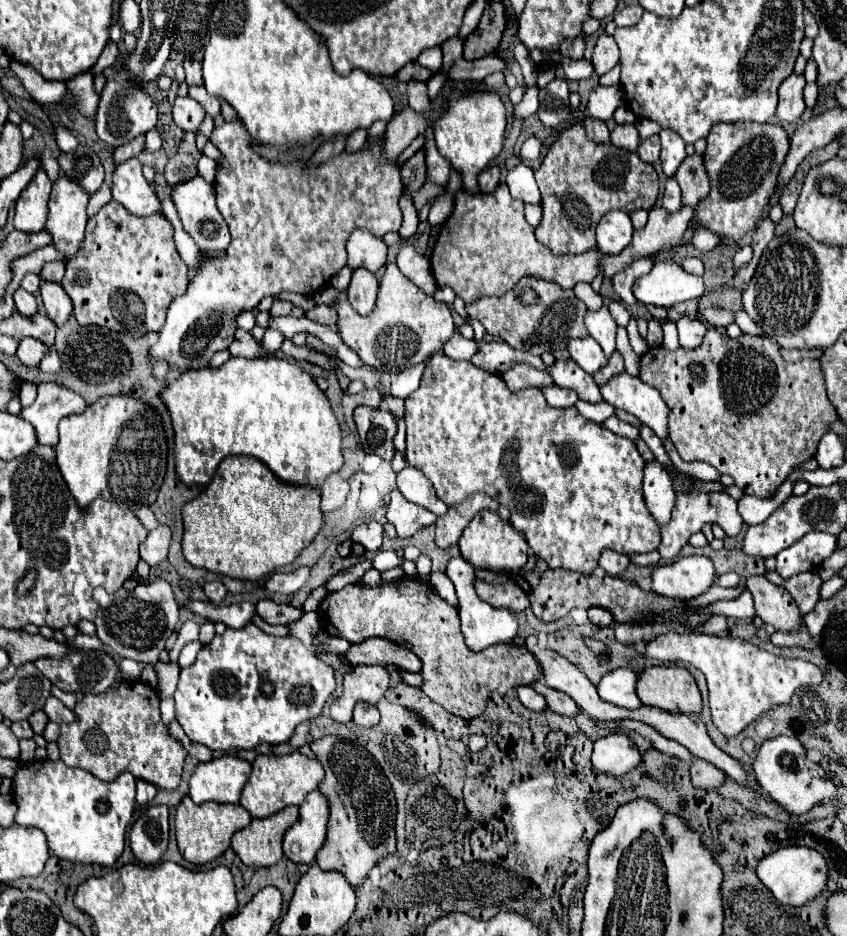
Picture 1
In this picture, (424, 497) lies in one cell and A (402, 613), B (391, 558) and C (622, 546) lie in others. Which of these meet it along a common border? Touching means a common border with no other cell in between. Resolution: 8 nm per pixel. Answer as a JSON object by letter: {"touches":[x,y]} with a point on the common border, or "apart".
{"A":"apart","B":"apart","C":{"touches":[432,485]}}

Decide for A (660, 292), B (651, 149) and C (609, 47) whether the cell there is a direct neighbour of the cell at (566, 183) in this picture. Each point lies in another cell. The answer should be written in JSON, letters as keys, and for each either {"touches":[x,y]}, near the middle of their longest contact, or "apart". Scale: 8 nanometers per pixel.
{"A":"apart","B":{"touches":[643,160]},"C":"apart"}

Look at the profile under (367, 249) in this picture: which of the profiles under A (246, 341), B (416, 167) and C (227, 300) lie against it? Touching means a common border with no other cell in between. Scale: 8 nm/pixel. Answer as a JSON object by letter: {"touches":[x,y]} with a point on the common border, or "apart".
{"A":"apart","B":"apart","C":{"touches":[351,234]}}

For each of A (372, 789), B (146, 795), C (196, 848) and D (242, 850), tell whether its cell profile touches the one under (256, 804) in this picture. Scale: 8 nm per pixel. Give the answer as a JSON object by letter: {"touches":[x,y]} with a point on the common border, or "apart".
{"A":{"touches":[324,771]},"B":"apart","C":{"touches":[246,810]},"D":{"touches":[276,812]}}

